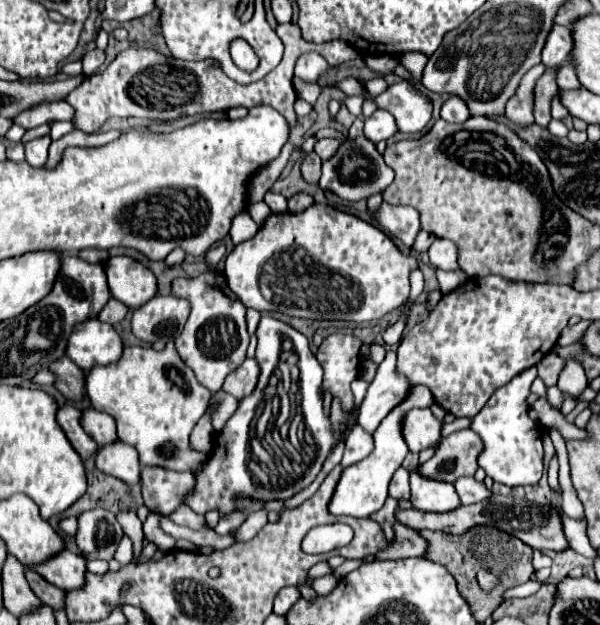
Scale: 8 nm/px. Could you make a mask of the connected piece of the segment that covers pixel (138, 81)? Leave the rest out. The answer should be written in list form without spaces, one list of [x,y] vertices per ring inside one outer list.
[[[284,23],[276,27],[278,37],[284,41],[284,59],[280,65],[270,71],[264,79],[240,85],[234,83],[220,67],[208,69],[206,61],[178,61],[174,57],[164,57],[154,49],[126,49],[118,53],[118,57],[102,71],[92,77],[86,77],[68,97],[66,101],[76,109],[74,127],[92,133],[104,125],[108,117],[150,117],[150,119],[178,119],[184,115],[196,113],[212,113],[212,111],[228,111],[232,107],[246,107],[252,109],[256,105],[270,105],[278,113],[282,113],[288,121],[288,127],[296,127],[296,113],[294,103],[298,93],[294,89],[294,63],[302,53],[308,51],[322,51],[322,57],[334,67],[346,61],[358,59],[360,53],[348,43],[332,41],[322,45],[306,43],[300,35],[300,27],[294,23]]]

